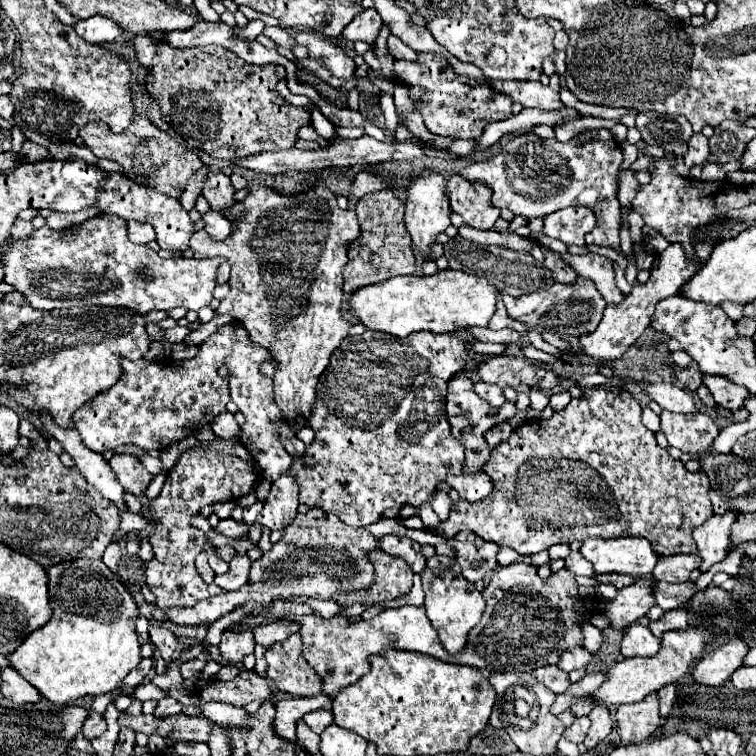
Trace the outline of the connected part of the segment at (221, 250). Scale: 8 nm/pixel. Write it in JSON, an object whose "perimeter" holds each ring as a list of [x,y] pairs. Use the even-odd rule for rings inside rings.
{"perimeter":[[[255,185],[255,187],[249,189],[249,195],[247,195],[243,201],[237,201],[233,207],[227,207],[223,213],[225,213],[225,217],[227,217],[231,223],[235,223],[235,229],[233,229],[233,231],[229,233],[229,237],[223,239],[223,241],[211,239],[205,231],[195,231],[193,237],[191,237],[191,251],[193,251],[193,257],[195,257],[195,259],[225,257],[225,259],[229,261],[229,265],[231,265],[231,277],[229,277],[229,287],[231,287],[231,291],[229,291],[229,295],[221,301],[221,305],[219,305],[217,311],[219,311],[221,315],[225,315],[225,313],[233,315],[237,321],[243,323],[243,327],[247,329],[249,337],[251,337],[255,343],[267,347],[267,349],[273,353],[273,359],[275,359],[275,363],[277,363],[277,371],[275,371],[275,377],[273,377],[273,383],[275,383],[275,401],[277,401],[277,405],[281,407],[281,411],[283,411],[289,419],[293,419],[293,417],[299,415],[299,413],[301,413],[305,419],[309,419],[309,415],[311,415],[311,405],[315,403],[315,385],[317,385],[317,379],[319,379],[319,375],[325,371],[325,367],[329,365],[331,353],[339,347],[341,339],[347,337],[347,331],[353,327],[353,325],[343,317],[341,305],[343,305],[343,295],[345,295],[345,293],[343,293],[343,269],[345,269],[345,265],[349,263],[347,253],[349,253],[351,243],[355,243],[355,241],[361,237],[361,225],[359,225],[359,221],[357,221],[357,213],[355,213],[355,211],[349,211],[349,209],[341,209],[341,207],[337,205],[337,197],[335,197],[327,187],[323,187],[323,185],[317,185],[317,187],[307,189],[307,191],[301,191],[301,193],[293,193],[293,195],[279,193],[275,187],[261,187],[261,185]]]}

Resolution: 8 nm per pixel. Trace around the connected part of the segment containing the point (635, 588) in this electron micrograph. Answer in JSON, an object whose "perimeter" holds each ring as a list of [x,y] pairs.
{"perimeter":[[[637,579],[633,585],[619,589],[617,597],[607,605],[605,615],[613,629],[623,629],[647,615],[655,605],[655,579]]]}

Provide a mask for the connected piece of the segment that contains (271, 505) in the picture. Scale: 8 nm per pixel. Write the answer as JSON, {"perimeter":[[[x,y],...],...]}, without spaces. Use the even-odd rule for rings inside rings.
{"perimeter":[[[289,473],[281,475],[271,485],[265,505],[263,505],[261,513],[257,515],[257,523],[271,529],[271,531],[285,529],[287,525],[291,525],[297,515],[297,505],[299,505],[297,495],[299,495],[297,479]]]}

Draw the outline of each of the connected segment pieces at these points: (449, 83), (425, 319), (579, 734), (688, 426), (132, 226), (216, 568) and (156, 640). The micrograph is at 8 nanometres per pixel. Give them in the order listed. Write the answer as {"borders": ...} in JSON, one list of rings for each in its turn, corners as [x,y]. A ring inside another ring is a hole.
{"borders":[[[[419,53],[417,63],[395,61],[395,73],[401,75],[401,79],[409,79],[409,83],[417,83],[417,87],[425,87],[425,91],[429,91],[429,103],[425,103],[425,107],[421,107],[421,115],[423,115],[427,129],[435,135],[451,135],[455,139],[477,139],[483,135],[483,131],[489,123],[511,117],[513,103],[509,103],[509,99],[505,99],[505,95],[493,93],[491,87],[469,85],[469,83],[473,83],[473,79],[461,79],[461,75],[453,75],[453,71],[449,71],[449,65],[435,55]],[[453,79],[467,81],[467,83],[461,85]]],[[[445,269],[431,277],[405,275],[393,277],[385,283],[361,287],[361,291],[355,291],[351,297],[349,307],[357,313],[365,327],[403,339],[413,331],[449,333],[461,327],[487,327],[489,319],[495,315],[497,293],[499,291],[483,277]]],[[[577,717],[575,723],[565,729],[563,737],[567,741],[571,741],[571,743],[583,743],[583,739],[585,739],[585,735],[589,731],[589,725],[591,725],[591,721],[587,717]]],[[[661,411],[661,431],[671,447],[681,449],[683,453],[703,453],[711,449],[719,427],[707,413],[677,415]]],[[[127,221],[127,237],[133,243],[149,243],[155,239],[155,229],[149,223]]],[[[205,543],[205,552],[209,555],[209,565],[216,574],[223,574],[229,570],[229,564],[225,563],[222,559],[215,557],[214,553],[211,552],[211,545]]],[[[151,625],[149,627],[149,635],[151,635],[151,643],[161,651],[161,657],[165,661],[171,661],[175,657],[179,639],[175,633],[171,633],[169,629],[161,627],[161,625]]]]}

